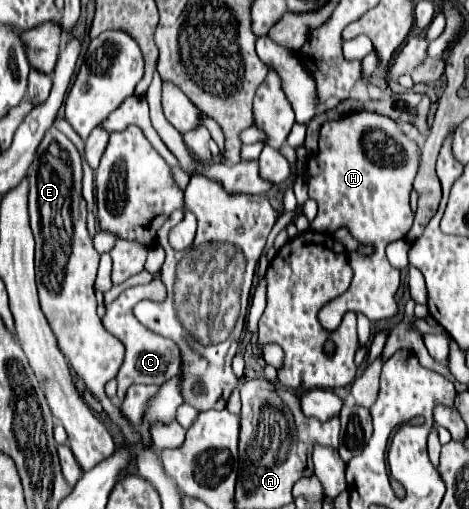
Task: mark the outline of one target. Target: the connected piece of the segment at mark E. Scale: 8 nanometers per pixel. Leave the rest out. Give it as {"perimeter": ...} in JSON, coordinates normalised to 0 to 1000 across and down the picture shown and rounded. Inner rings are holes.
{"perimeter":[[[117,248],[96,263],[79,291],[70,326],[62,330],[62,424],[75,464],[75,519],[79,519],[79,566],[87,609],[113,644],[134,699],[151,723],[181,750],[194,774],[215,790],[232,821],[262,845],[271,868],[292,864],[292,845],[258,817],[254,798],[224,778],[220,762],[241,747],[262,715],[262,676],[232,656],[215,625],[207,621],[207,593],[198,578],[198,554],[207,538],[211,499],[194,479],[181,436],[181,393],[173,385],[173,306],[160,283],[130,263]]]}

